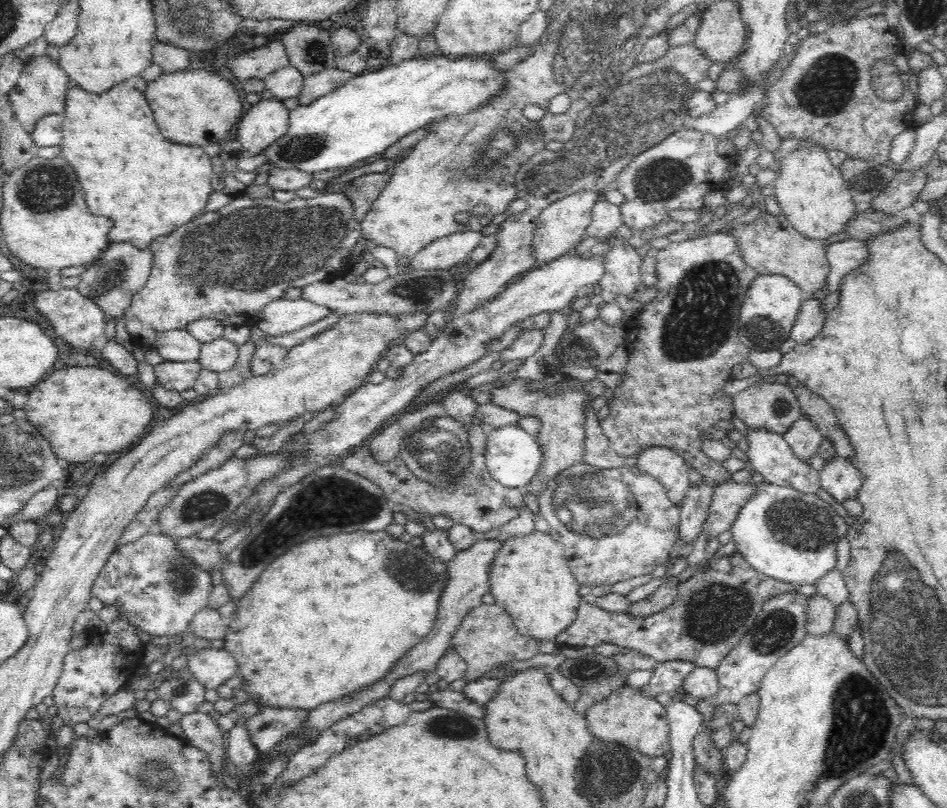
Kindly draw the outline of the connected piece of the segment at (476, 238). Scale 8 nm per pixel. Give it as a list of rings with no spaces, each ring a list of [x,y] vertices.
[[[474,230],[440,238],[427,245],[414,258],[410,266],[402,270],[447,270],[450,266],[469,259],[471,252],[480,245],[482,238],[481,232]]]

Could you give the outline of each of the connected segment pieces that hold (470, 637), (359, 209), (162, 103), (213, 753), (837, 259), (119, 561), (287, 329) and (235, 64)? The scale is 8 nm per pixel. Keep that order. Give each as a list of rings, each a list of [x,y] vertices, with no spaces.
[[[496,603],[485,604],[470,610],[464,618],[452,639],[452,649],[468,663],[468,682],[492,673],[492,670],[502,669],[506,664],[528,660],[540,652],[538,641],[528,636],[522,636],[515,627],[512,617]]]
[[[385,171],[370,173],[356,177],[348,184],[344,195],[348,196],[348,201],[354,208],[353,219],[357,222],[364,220],[366,214],[371,210],[372,204],[381,196],[390,177],[391,175]]]
[[[188,70],[180,74],[163,73],[155,81],[147,83],[144,94],[148,104],[152,107],[155,121],[159,126],[160,132],[166,138],[185,145],[208,146],[208,144],[219,144],[231,138],[238,122],[242,116],[242,98],[234,84],[222,78],[216,72],[206,72],[206,70]]]
[[[204,712],[184,715],[179,721],[187,739],[193,746],[200,748],[211,757],[214,771],[226,771],[226,749],[223,730],[218,722]]]
[[[846,238],[840,242],[834,242],[827,245],[827,258],[830,261],[831,272],[827,279],[827,284],[819,293],[821,297],[832,294],[838,288],[841,281],[850,270],[858,268],[866,258],[868,258],[868,250],[862,240],[854,238]]]
[[[156,528],[131,543],[117,547],[95,580],[92,596],[101,600],[105,606],[115,606],[126,622],[149,635],[181,638],[184,632],[190,630],[193,616],[208,606],[212,590],[212,575],[194,562],[194,559],[184,555],[184,551],[178,547],[178,539]]]
[[[302,297],[294,300],[277,298],[259,310],[257,326],[265,335],[280,336],[296,332],[309,324],[328,318],[334,311],[326,305],[314,304]]]
[[[281,40],[271,41],[261,47],[251,47],[248,52],[235,56],[229,62],[231,70],[242,82],[250,77],[265,79],[290,65],[286,47]]]

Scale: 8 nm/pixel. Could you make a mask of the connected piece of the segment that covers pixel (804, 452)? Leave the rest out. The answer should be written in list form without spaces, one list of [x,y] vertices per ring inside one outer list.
[[[803,413],[796,422],[783,434],[785,441],[794,449],[796,456],[800,459],[810,458],[812,454],[816,454],[818,444],[823,439],[820,431],[817,428],[808,414]]]

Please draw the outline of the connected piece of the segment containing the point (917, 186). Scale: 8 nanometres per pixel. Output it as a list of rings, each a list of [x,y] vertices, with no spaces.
[[[926,167],[896,171],[890,184],[872,202],[872,208],[894,214],[898,210],[914,205],[926,189],[926,184],[928,184]]]

